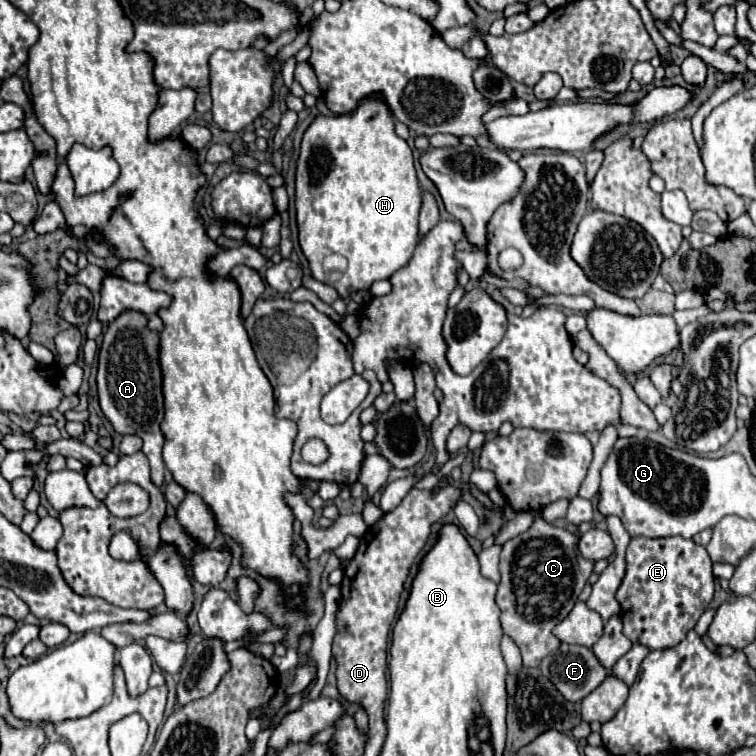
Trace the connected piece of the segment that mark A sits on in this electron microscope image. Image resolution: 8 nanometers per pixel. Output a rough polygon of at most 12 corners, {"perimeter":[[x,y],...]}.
{"perimeter":[[121,313],[103,333],[99,403],[139,435],[161,487],[159,333]]}

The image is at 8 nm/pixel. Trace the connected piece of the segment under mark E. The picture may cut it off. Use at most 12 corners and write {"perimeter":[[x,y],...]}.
{"perimeter":[[633,537],[625,637],[677,647],[713,599],[705,547]]}

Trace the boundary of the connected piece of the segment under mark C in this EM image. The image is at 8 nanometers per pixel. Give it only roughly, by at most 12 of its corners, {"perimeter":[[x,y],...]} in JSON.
{"perimeter":[[537,517],[503,545],[501,627],[537,667],[593,573]]}

